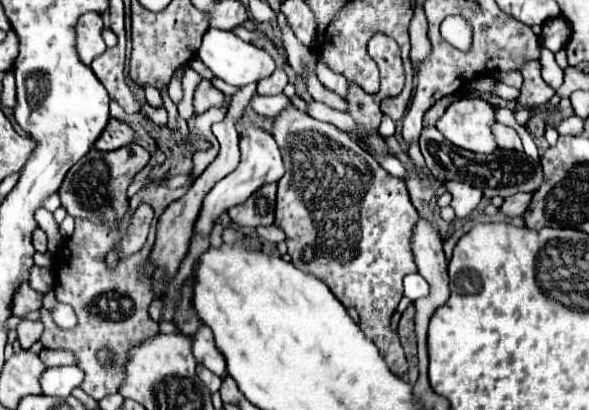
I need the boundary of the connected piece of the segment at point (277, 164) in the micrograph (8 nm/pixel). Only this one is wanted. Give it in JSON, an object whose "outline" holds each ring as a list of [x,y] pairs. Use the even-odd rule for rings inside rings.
{"outline":[[[249,128],[247,134],[241,136],[241,162],[239,162],[239,166],[237,166],[231,174],[227,174],[223,180],[219,180],[219,182],[211,188],[211,192],[205,196],[205,200],[203,200],[203,208],[201,208],[201,214],[199,214],[197,224],[195,224],[195,232],[197,232],[195,236],[197,236],[197,238],[191,238],[189,252],[187,252],[185,260],[181,262],[181,268],[179,268],[179,272],[177,272],[177,276],[175,276],[175,280],[173,280],[173,284],[169,286],[167,300],[163,298],[163,302],[165,302],[163,320],[171,320],[171,318],[173,318],[173,308],[175,308],[177,302],[179,302],[179,294],[177,294],[179,286],[183,284],[185,278],[189,278],[189,276],[193,274],[193,266],[195,266],[195,262],[197,262],[197,256],[209,248],[207,234],[211,232],[213,222],[215,222],[223,212],[227,212],[231,206],[245,202],[245,200],[247,200],[249,196],[253,196],[261,186],[271,184],[271,182],[277,182],[277,180],[283,176],[283,172],[285,172],[285,170],[283,170],[283,160],[281,160],[281,154],[279,154],[279,150],[277,150],[277,144],[275,144],[273,136],[271,136],[269,132],[265,132],[265,130]]]}

